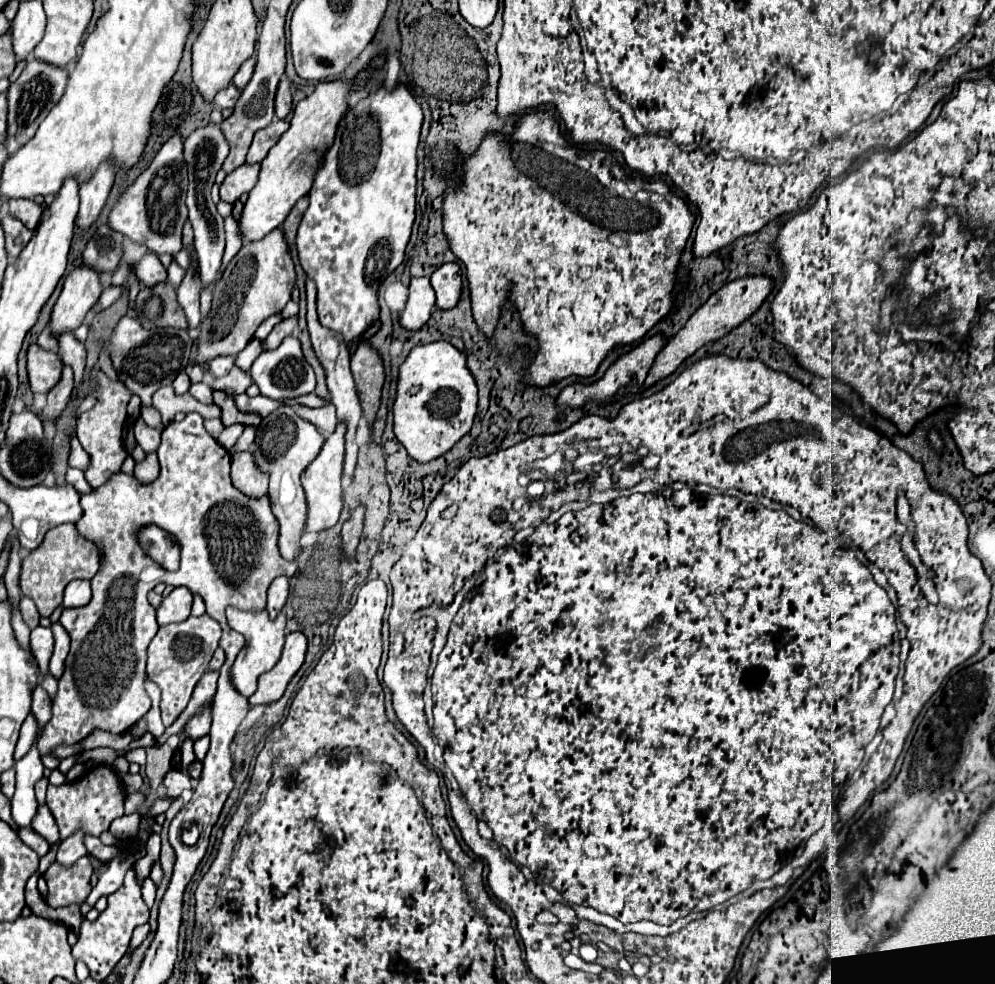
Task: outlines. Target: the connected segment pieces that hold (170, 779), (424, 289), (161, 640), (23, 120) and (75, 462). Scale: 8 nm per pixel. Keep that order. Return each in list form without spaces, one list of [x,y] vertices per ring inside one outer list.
[[[170,770],[162,784],[166,786],[166,798],[178,798],[186,788],[190,788],[190,778],[186,770]]]
[[[412,278],[410,280],[410,294],[398,322],[406,330],[420,330],[434,310],[434,290],[430,288],[428,278]]]
[[[208,614],[194,618],[188,616],[184,622],[168,624],[158,630],[154,640],[148,648],[148,678],[158,684],[162,696],[160,696],[160,712],[164,726],[170,726],[188,706],[190,696],[198,680],[208,668],[210,656],[218,648],[222,628],[218,622],[214,622]]]
[[[30,60],[26,64],[20,78],[8,88],[8,128],[6,128],[8,136],[4,142],[8,152],[14,152],[14,148],[20,148],[22,144],[26,144],[26,140],[30,140],[30,136],[34,136],[38,124],[46,118],[46,114],[62,98],[66,90],[66,82],[68,82],[66,70],[50,68],[48,64],[42,64],[38,60]]]
[[[74,432],[70,434],[70,456],[68,456],[68,464],[72,468],[80,468],[80,470],[86,470],[86,464],[88,464],[88,456],[86,456],[84,448],[78,444],[78,438],[76,438]]]

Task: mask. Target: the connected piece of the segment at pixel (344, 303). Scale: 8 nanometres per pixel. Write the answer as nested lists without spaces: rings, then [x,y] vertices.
[[[396,84],[394,90],[380,86],[344,114],[334,144],[326,150],[324,160],[314,174],[308,192],[310,204],[296,234],[298,262],[306,276],[316,282],[320,324],[342,334],[344,342],[360,338],[362,332],[378,320],[376,290],[404,260],[404,250],[416,216],[416,148],[420,142],[420,126],[422,108],[406,84]]]

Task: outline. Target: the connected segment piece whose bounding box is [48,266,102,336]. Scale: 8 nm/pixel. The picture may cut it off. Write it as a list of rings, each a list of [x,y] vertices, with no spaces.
[[[80,266],[72,270],[64,280],[62,294],[52,310],[52,318],[48,324],[52,336],[76,330],[84,322],[88,310],[94,306],[100,294],[102,282],[94,268]]]

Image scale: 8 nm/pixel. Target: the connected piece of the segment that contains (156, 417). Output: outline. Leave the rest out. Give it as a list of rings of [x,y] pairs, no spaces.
[[[142,406],[142,420],[144,420],[148,426],[162,428],[162,422],[160,422],[160,412],[158,412],[154,406]]]

